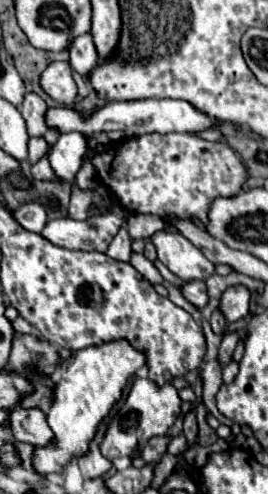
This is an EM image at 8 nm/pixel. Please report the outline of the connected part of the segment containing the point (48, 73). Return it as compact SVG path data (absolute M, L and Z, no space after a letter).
M54 61L40 77L42 89L62 105L74 105L76 99L76 83L72 79L72 69L64 61Z

